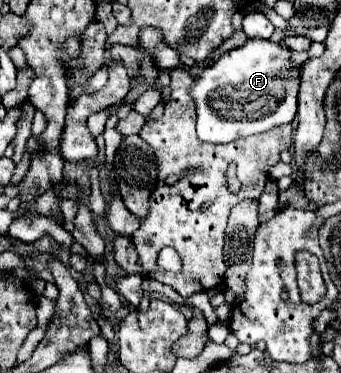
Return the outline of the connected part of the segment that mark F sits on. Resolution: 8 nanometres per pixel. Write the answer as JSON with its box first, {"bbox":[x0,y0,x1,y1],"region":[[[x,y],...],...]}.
{"bbox":[192,38,300,144],"region":[[[248,38],[240,48],[222,54],[210,68],[194,76],[192,98],[198,112],[198,138],[212,144],[260,134],[296,118],[300,66],[292,64],[290,50],[264,38]]]}

